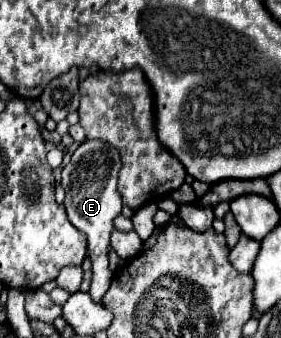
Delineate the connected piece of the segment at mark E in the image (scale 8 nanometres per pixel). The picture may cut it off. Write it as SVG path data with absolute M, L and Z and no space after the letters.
M85 140L71 154L71 162L61 172L61 184L65 188L65 210L73 226L87 234L89 240L89 258L93 262L93 280L89 296L93 302L101 304L113 274L109 270L109 238L113 232L113 220L121 214L123 200L117 190L117 174L121 168L121 156L117 148L103 140Z

